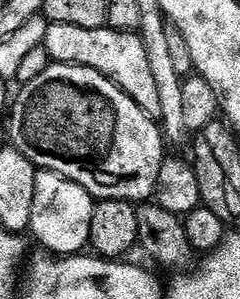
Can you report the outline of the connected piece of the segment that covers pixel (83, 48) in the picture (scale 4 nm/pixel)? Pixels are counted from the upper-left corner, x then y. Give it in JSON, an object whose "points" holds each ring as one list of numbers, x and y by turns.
{"points":[[52,22,47,28,44,45,55,63,87,66,100,72,109,82,115,82,149,118,161,119,159,89,156,88,155,77,149,67,148,53,137,33,109,28,89,30]]}

